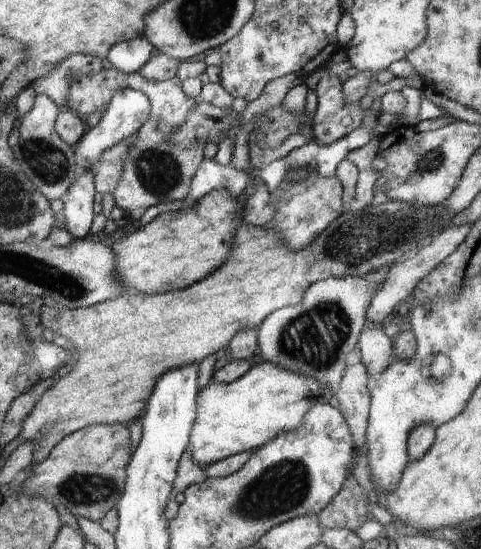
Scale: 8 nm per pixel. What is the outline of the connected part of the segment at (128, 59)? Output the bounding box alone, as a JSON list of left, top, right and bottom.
[107,37,153,74]

